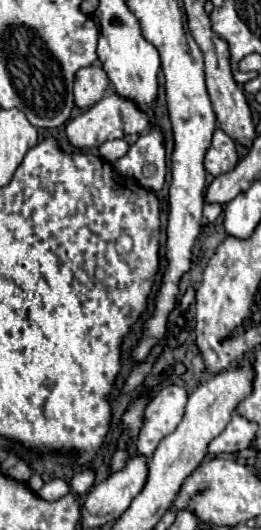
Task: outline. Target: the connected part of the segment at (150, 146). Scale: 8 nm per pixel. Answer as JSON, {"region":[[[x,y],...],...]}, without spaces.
{"region":[[[151,128],[149,134],[139,136],[139,140],[129,148],[129,152],[113,162],[115,170],[123,176],[135,178],[141,186],[149,190],[161,190],[165,182],[165,146],[159,128]]]}

